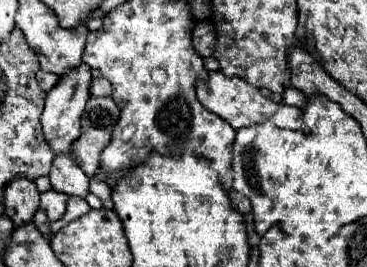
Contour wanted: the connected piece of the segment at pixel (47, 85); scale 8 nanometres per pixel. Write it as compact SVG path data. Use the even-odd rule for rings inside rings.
M38 70L38 72L36 72L36 80L38 80L38 84L42 86L42 90L44 90L44 92L48 92L48 90L58 82L58 76L56 76L56 74L52 74L52 72Z

